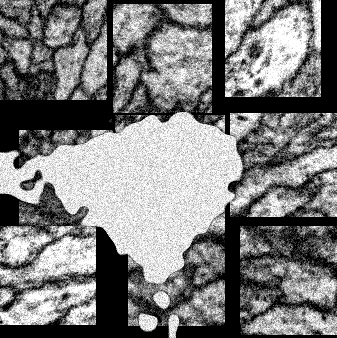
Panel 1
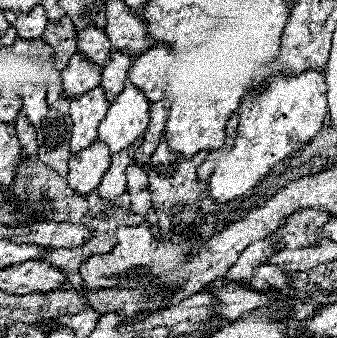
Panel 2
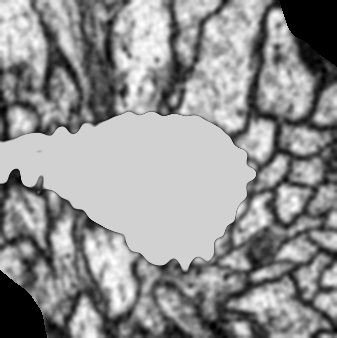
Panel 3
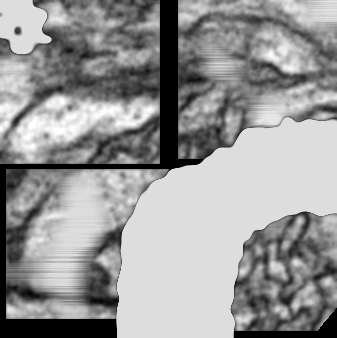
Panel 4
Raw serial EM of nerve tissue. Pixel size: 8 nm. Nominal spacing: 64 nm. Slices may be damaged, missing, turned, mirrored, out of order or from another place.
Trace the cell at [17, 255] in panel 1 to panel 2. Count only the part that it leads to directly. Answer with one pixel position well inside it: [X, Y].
[31, 277]

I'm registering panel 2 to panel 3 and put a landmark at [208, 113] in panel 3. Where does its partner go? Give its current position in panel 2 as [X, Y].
[202, 106]

